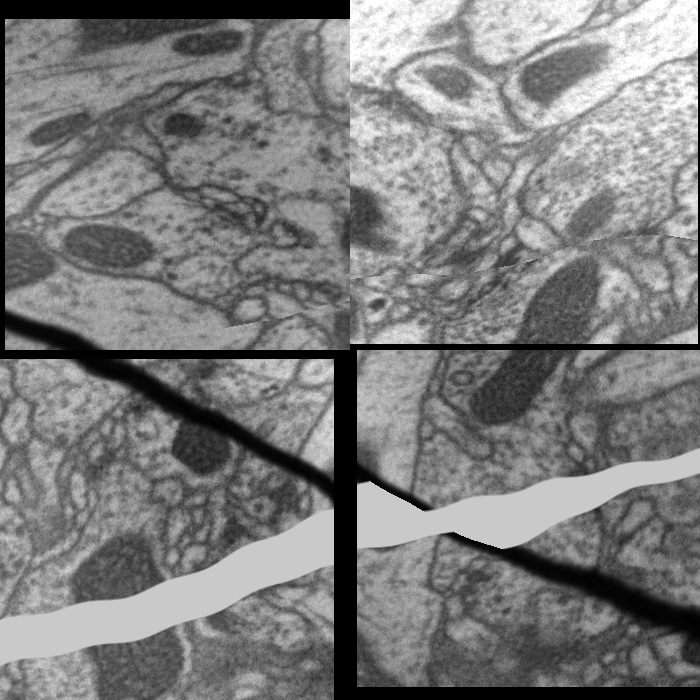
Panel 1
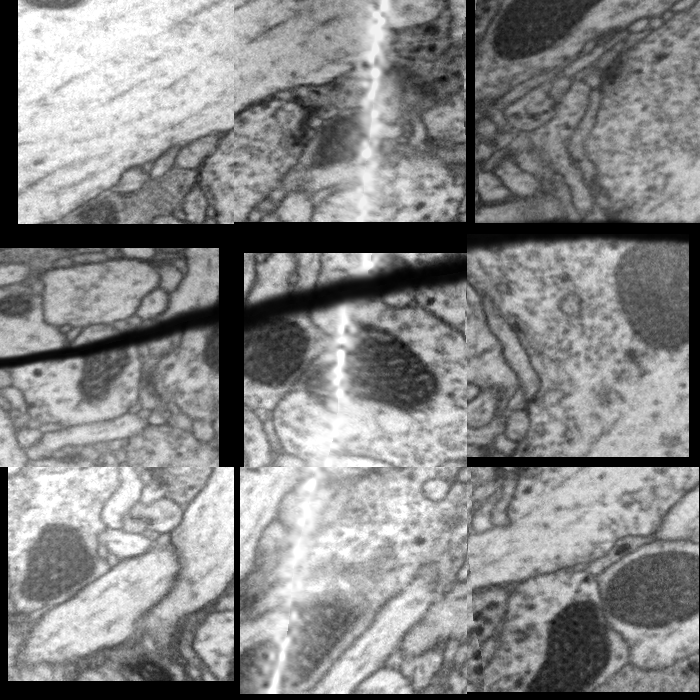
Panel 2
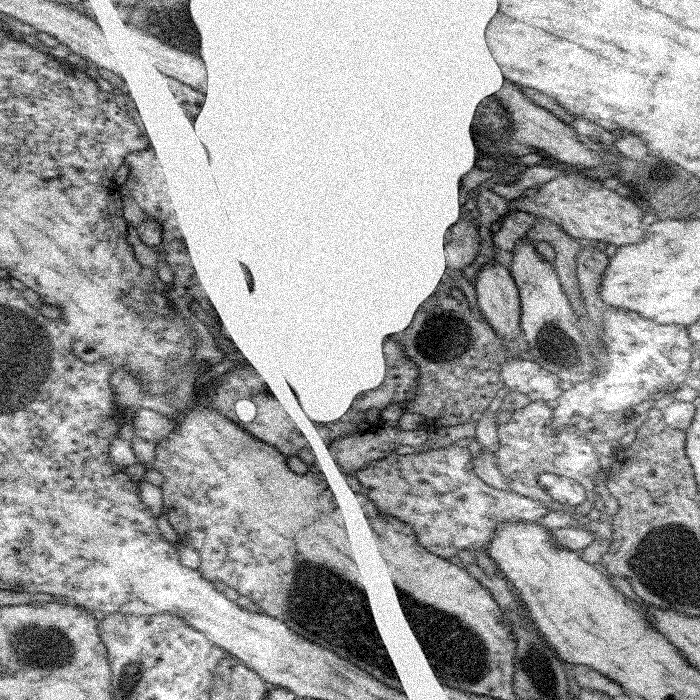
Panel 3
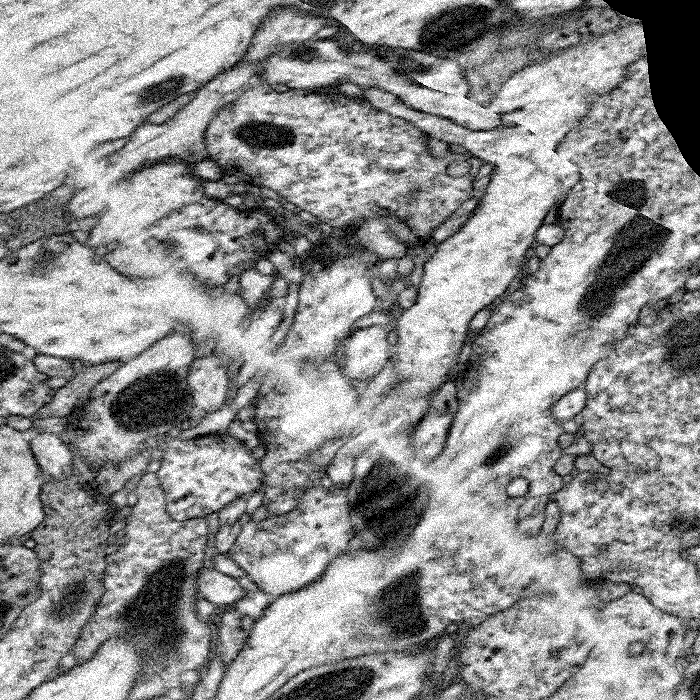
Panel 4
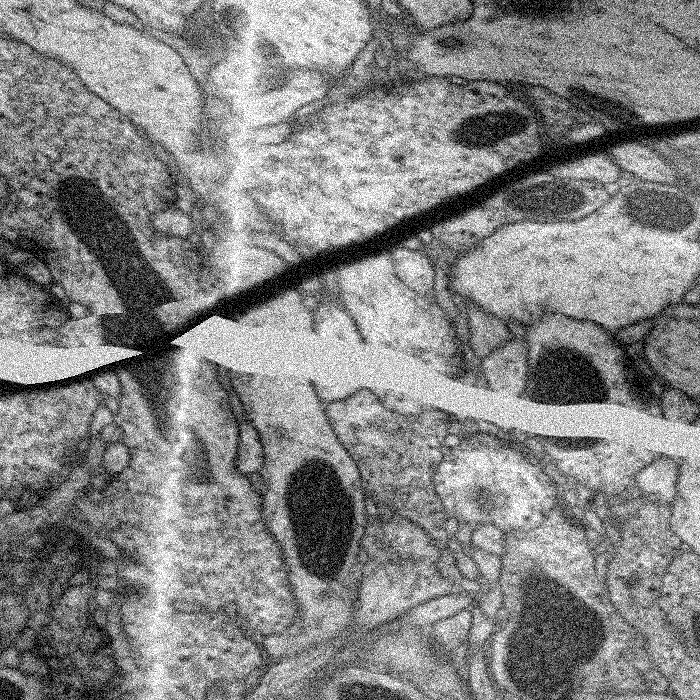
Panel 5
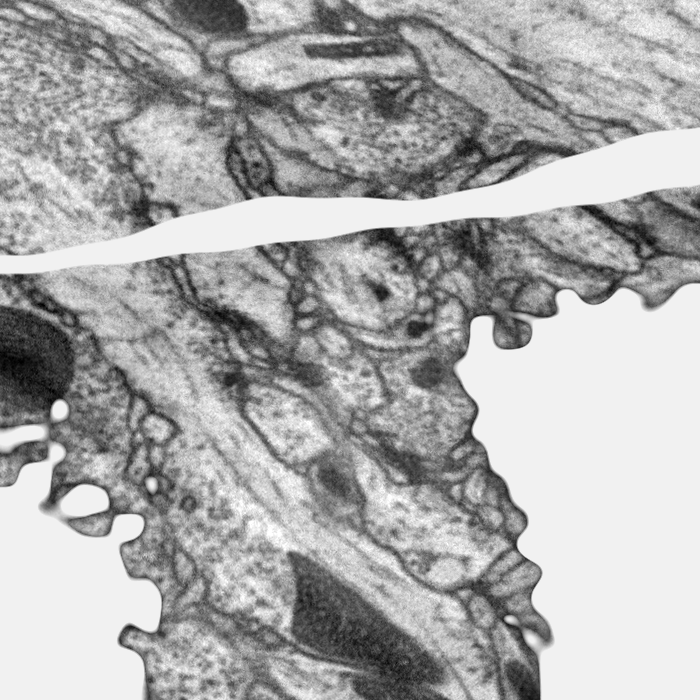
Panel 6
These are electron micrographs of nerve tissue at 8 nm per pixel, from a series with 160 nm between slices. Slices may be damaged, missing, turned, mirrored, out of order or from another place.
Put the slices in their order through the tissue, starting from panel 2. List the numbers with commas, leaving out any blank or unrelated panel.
2, 3, 6, 4, 5, 1

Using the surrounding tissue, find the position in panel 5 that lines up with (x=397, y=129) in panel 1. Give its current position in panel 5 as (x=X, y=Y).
(x=295, y=142)

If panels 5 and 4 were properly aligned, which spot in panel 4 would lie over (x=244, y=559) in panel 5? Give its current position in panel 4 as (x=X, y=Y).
(x=458, y=550)

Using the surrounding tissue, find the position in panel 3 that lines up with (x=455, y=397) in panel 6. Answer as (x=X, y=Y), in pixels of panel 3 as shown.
(x=468, y=367)

